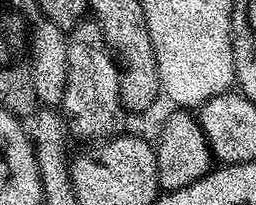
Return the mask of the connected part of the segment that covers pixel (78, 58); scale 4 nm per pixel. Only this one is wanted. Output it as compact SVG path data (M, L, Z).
M84 19L67 33L69 75L61 112L70 136L83 143L99 143L124 132L125 110L119 95L119 66L107 48L101 27L93 19Z

